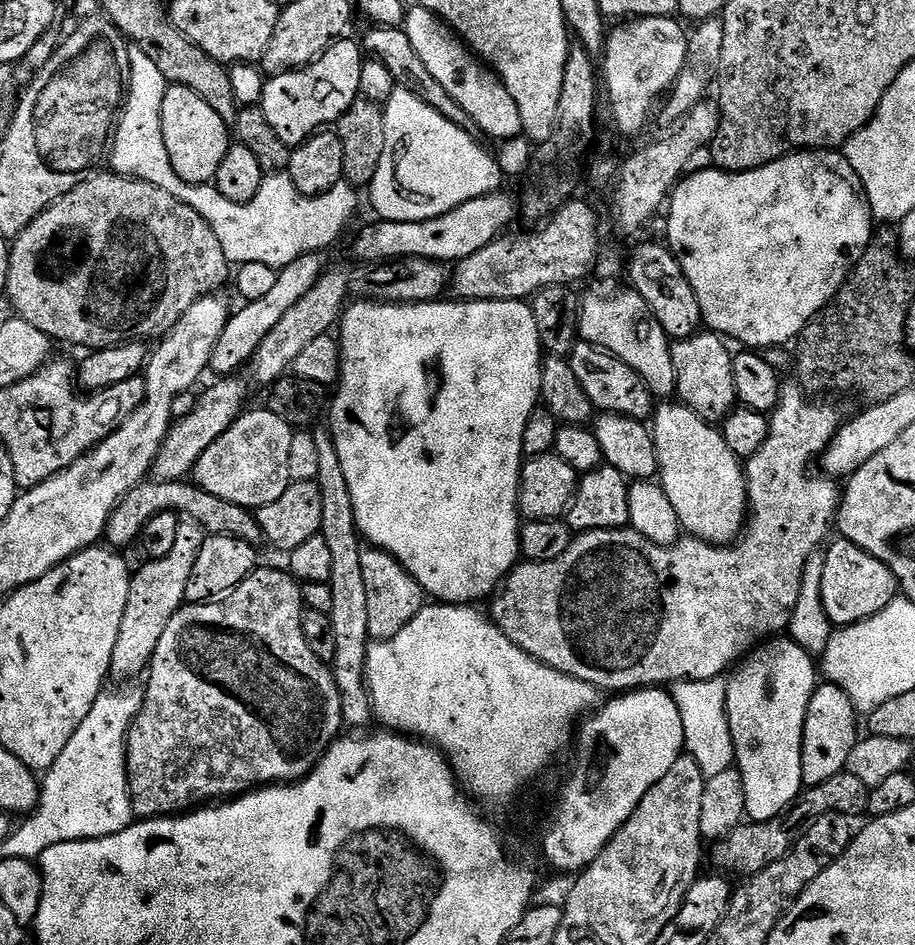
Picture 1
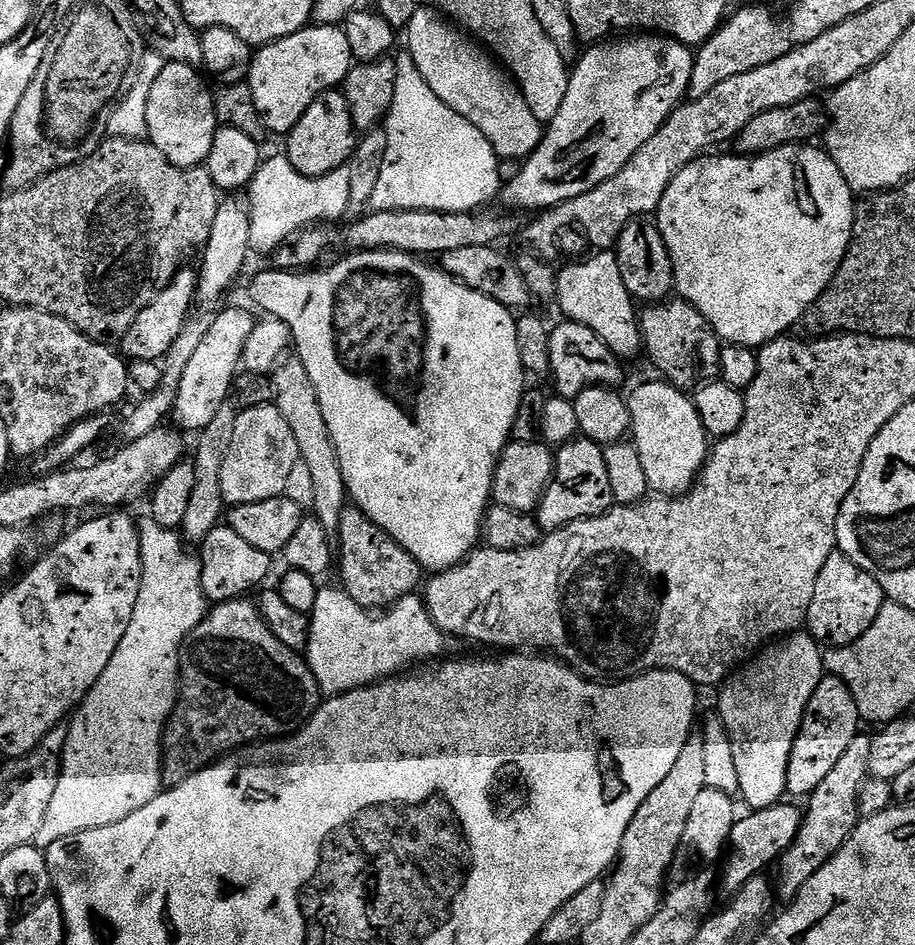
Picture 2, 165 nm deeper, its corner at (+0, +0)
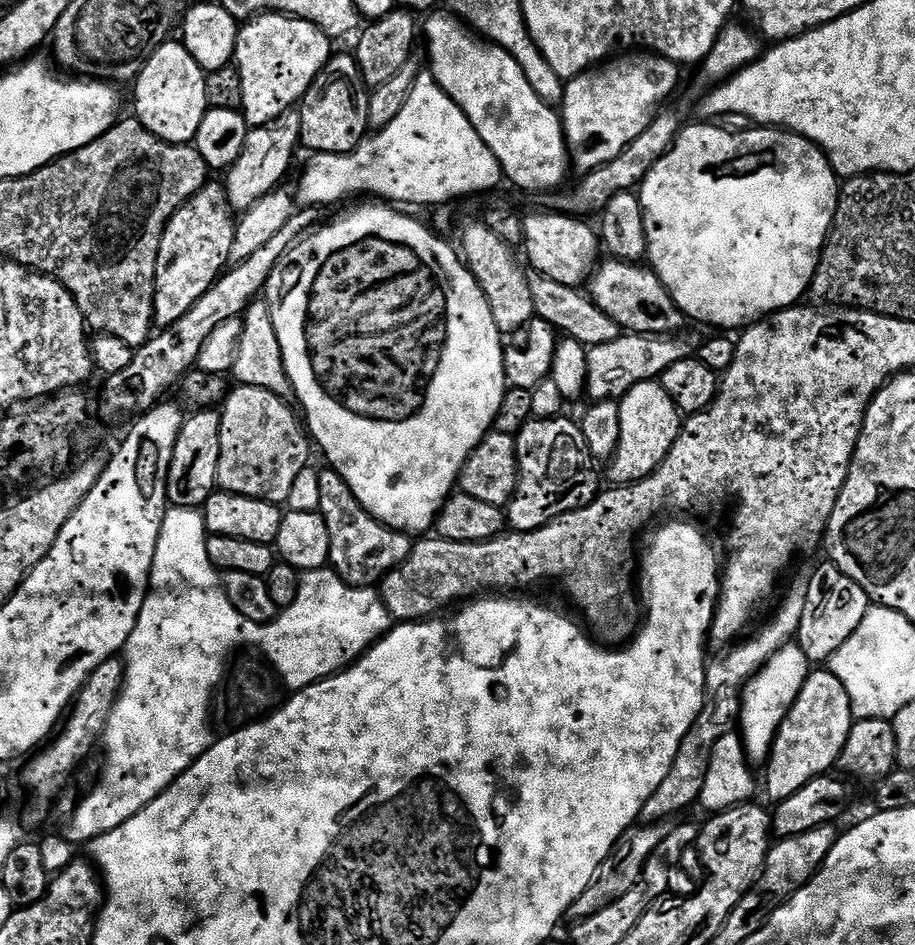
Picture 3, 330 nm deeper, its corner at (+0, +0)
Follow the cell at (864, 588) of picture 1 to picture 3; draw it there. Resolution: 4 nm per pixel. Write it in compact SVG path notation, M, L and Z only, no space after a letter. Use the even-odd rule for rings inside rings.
M825 562L816 568L813 576L807 577L808 589L806 590L806 607L802 609L800 625L794 637L799 644L802 654L806 654L809 665L820 666L823 662L831 661L832 655L862 626L862 618L866 618L870 601L866 590L854 582L836 564Z

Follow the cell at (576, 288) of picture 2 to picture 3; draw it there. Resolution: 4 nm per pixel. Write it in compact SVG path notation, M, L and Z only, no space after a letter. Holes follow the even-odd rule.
M539 210L533 216L523 217L524 243L522 252L528 255L531 267L562 286L580 288L593 275L597 267L596 255L602 252L602 241L597 229L583 219L567 214L553 214L548 210Z

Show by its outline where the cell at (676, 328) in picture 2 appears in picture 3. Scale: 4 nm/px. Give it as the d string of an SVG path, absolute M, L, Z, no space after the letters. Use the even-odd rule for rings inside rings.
M611 258L605 261L605 264L603 261L595 269L591 277L590 295L598 310L610 314L610 318L618 322L621 330L628 334L670 336L679 333L685 327L684 313L676 305L674 298L670 298L666 286L662 286L662 282L651 267L641 266L639 263L625 264L623 260Z

